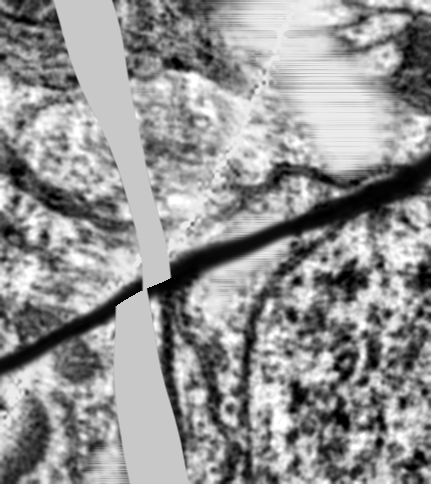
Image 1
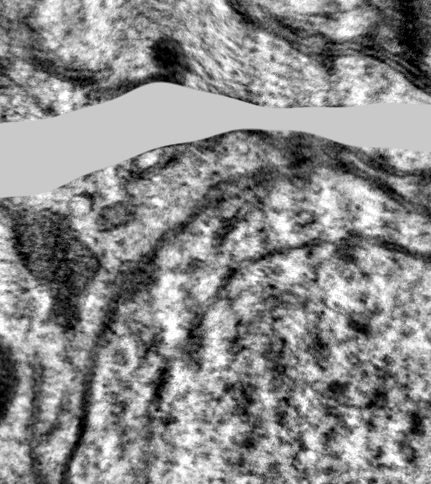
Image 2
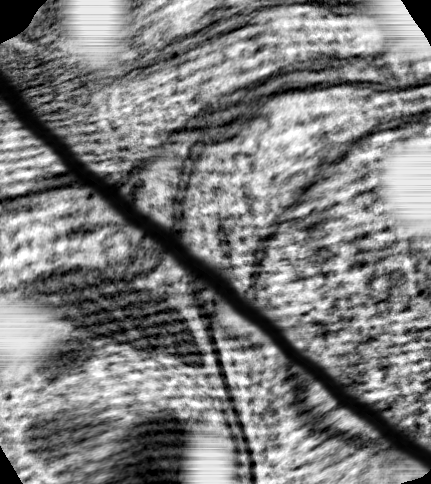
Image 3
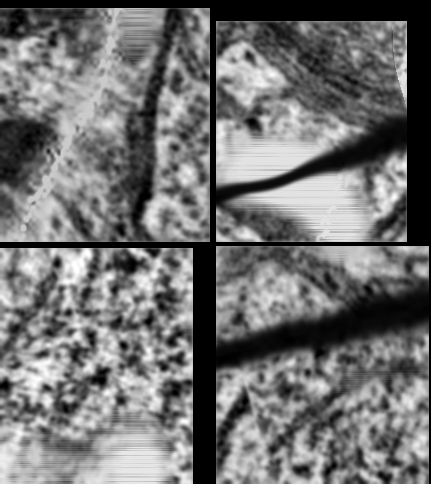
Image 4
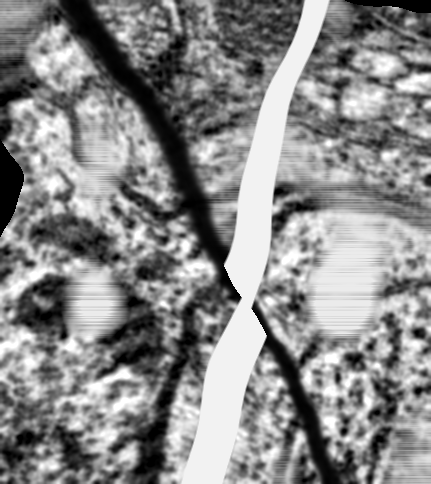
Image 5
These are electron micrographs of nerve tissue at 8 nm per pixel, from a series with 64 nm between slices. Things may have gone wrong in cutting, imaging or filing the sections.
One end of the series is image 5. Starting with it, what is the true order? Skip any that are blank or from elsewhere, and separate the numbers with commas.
5, 4, 3, 2, 1

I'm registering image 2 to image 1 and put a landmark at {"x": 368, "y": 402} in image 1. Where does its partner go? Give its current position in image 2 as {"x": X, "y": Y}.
{"x": 291, "y": 421}

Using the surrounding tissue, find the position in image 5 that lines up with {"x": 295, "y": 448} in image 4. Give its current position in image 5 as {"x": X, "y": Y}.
{"x": 323, "y": 357}

